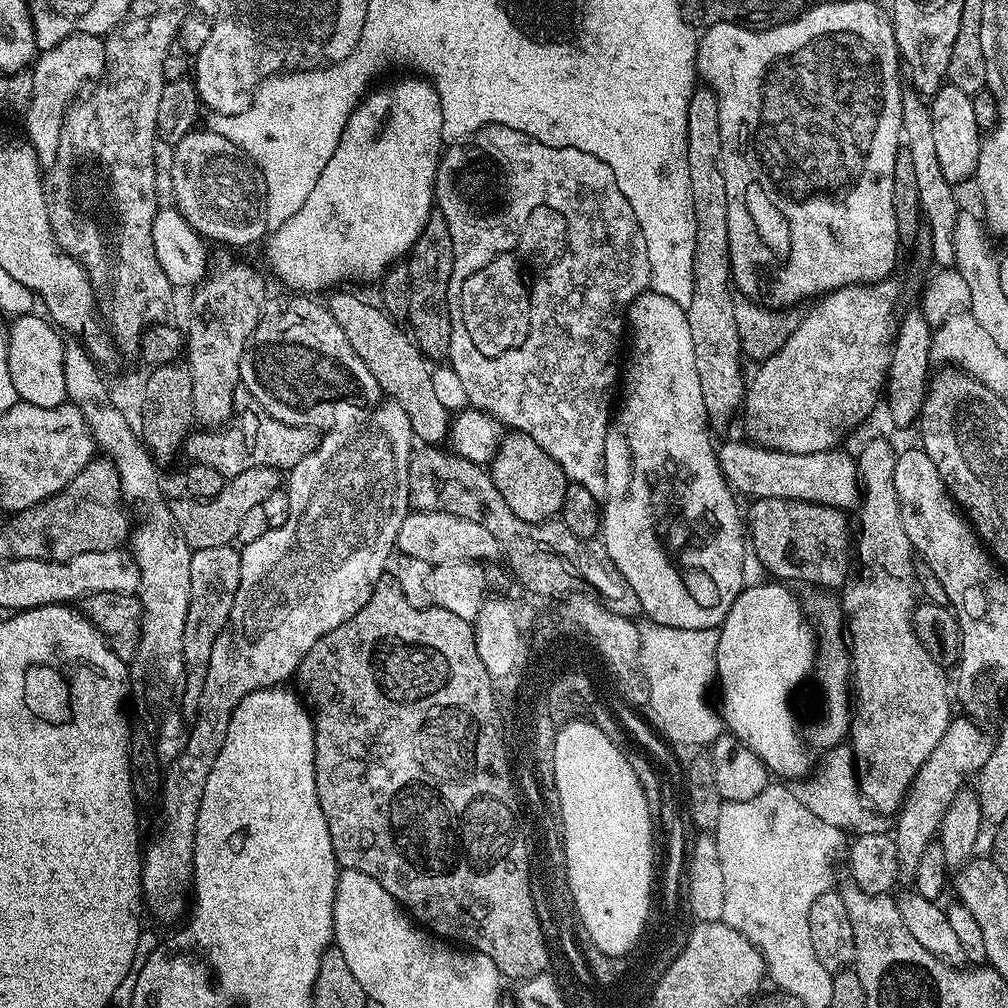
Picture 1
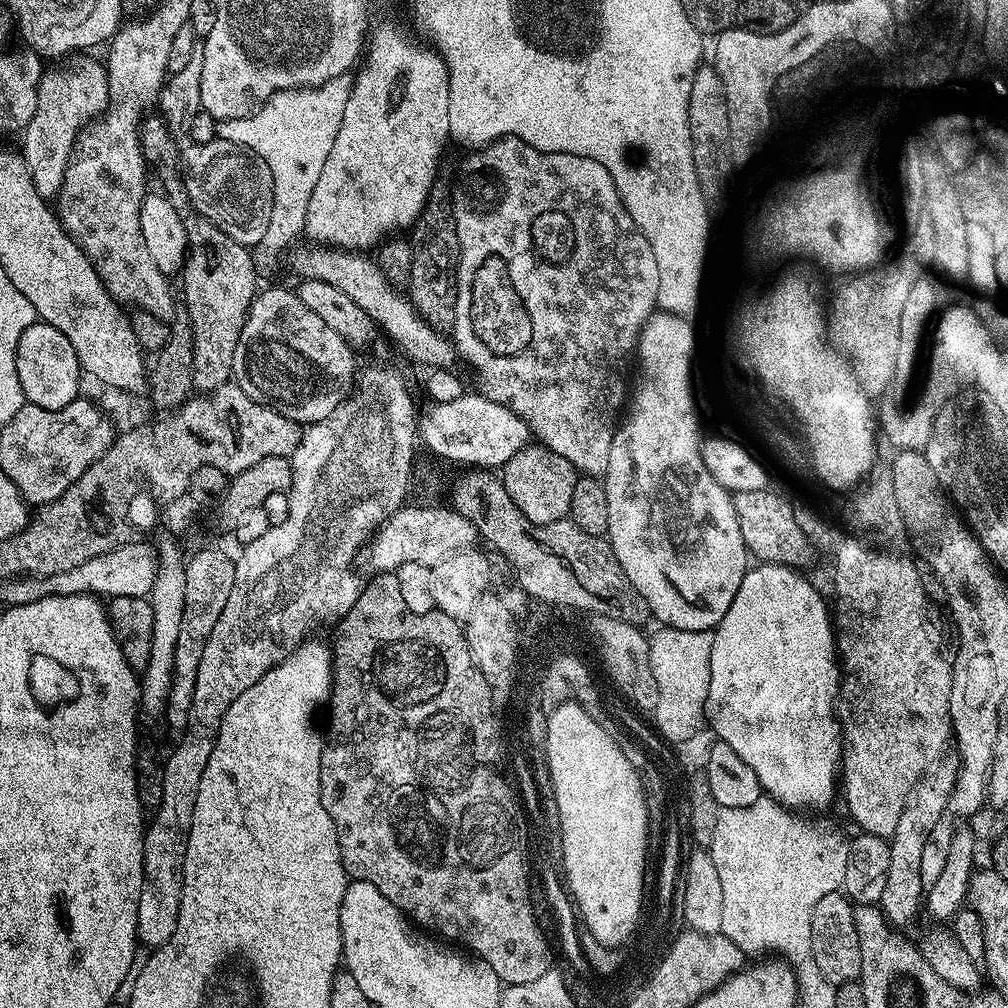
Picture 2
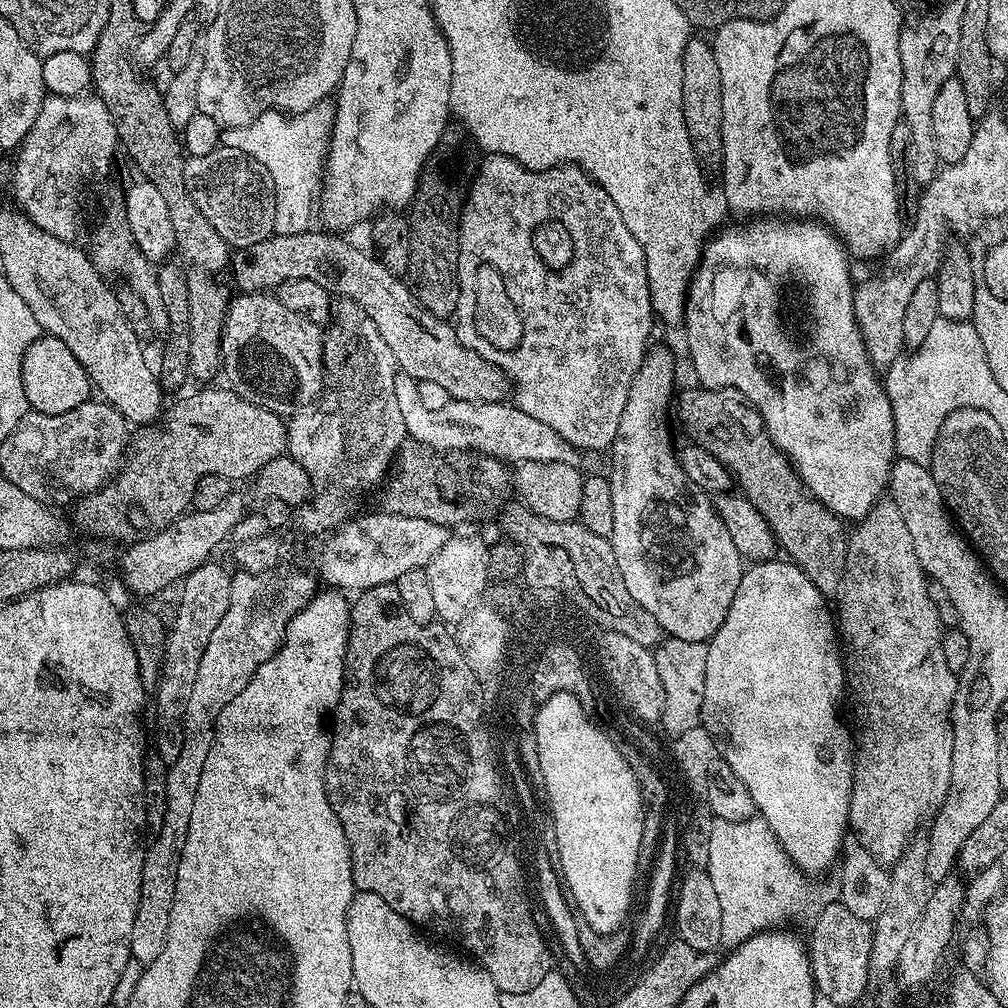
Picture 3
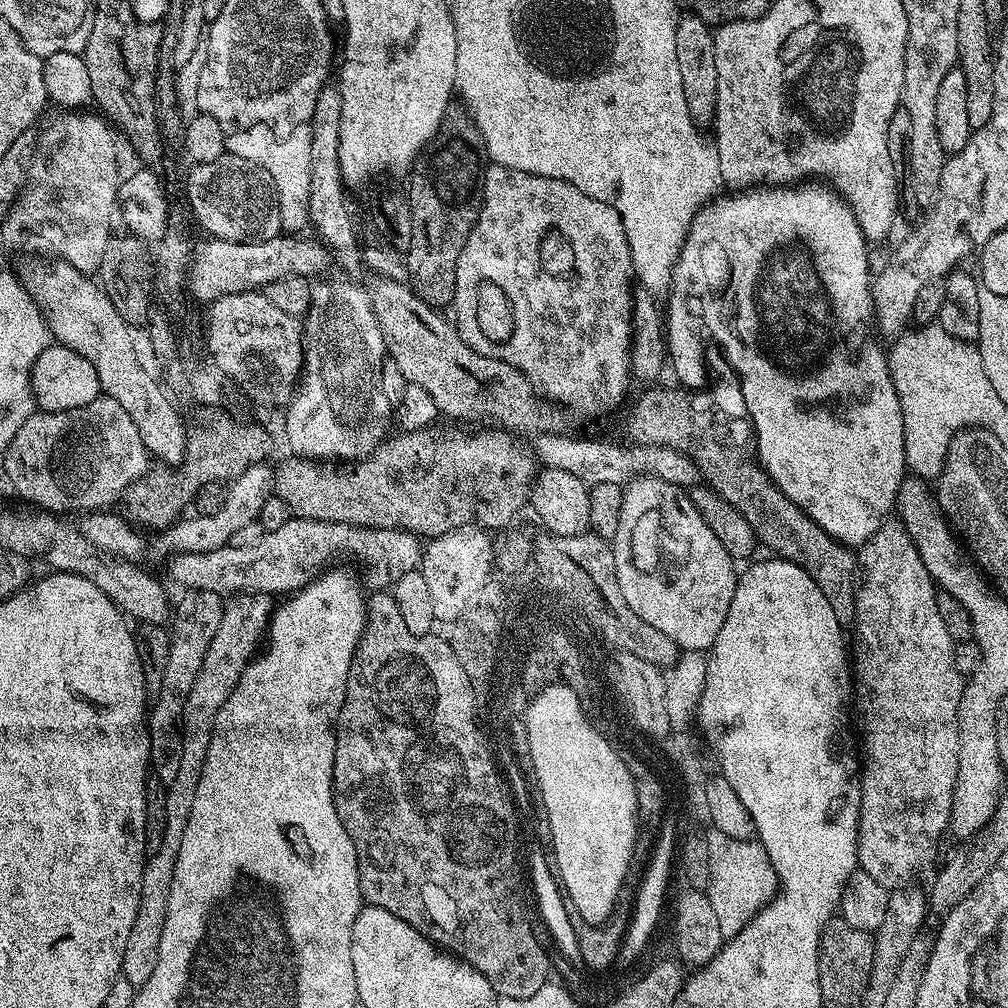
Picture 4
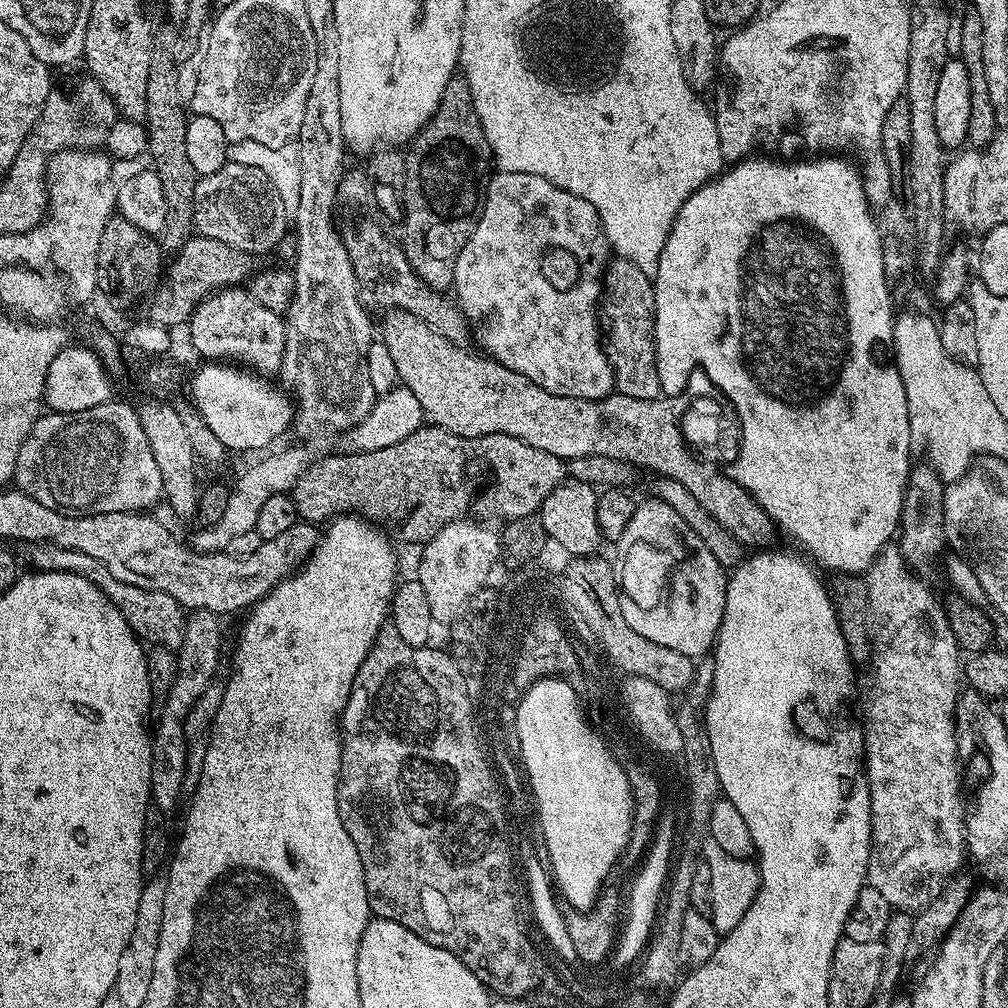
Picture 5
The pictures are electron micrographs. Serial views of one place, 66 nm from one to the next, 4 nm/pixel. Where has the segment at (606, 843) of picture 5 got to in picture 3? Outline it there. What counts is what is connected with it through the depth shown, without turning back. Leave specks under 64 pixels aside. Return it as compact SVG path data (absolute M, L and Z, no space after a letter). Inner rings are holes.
M554 693L542 706L540 761L542 762L544 773L548 775L548 790L553 805L556 808L554 824L556 825L558 863L560 863L558 868L563 875L567 895L570 897L579 919L590 922L593 928L599 932L612 934L617 931L624 913L632 908L631 898L634 895L634 886L631 884L630 878L628 878L628 864L636 864L636 784L628 784L628 772L626 772L626 768L620 768L619 758L614 758L612 752L613 744L607 744L607 741L603 737L604 729L593 724L586 718L577 699L572 700L573 697L568 695L561 696L559 693Z

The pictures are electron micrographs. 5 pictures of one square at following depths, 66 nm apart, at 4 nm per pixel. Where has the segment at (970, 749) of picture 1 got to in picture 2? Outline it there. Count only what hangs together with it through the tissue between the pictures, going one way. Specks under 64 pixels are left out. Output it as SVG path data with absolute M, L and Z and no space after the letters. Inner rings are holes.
M944 758L928 773L924 779L916 783L912 794L904 807L902 818L894 828L888 849L890 850L890 874L886 878L886 890L882 890L882 898L878 905L889 925L896 930L904 930L908 923L922 912L926 900L926 890L922 886L921 863L922 853L926 847L926 838L930 838L930 830L938 826L938 818L946 810L946 802L954 790L956 775L960 769L955 759Z

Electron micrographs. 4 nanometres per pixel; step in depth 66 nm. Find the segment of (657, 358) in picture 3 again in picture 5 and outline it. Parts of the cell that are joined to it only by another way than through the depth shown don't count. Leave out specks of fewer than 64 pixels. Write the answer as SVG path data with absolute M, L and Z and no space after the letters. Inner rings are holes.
M651 499L646 501L645 504L643 502L637 503L634 514L630 518L630 526L626 526L626 534L622 541L623 547L628 547L628 553L625 554L620 568L618 564L618 587L620 589L620 601L624 607L624 615L628 616L630 630L642 634L642 638L650 638L650 642L658 642L658 646L678 650L678 654L686 654L693 658L709 655L713 651L716 636L720 633L720 623L724 617L729 573L718 562L718 558L714 558L714 554L710 554L710 550L706 550L706 542L702 542L702 538L698 538L698 534L694 534L694 530L690 530L690 526L681 520L679 514L665 500Z

